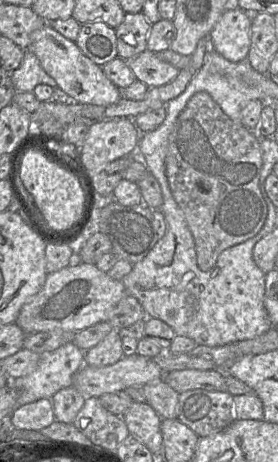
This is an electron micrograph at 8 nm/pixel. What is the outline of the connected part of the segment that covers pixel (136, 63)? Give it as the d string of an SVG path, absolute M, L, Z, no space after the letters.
M148 49L125 61L127 61L136 79L150 88L170 83L180 71L175 66L163 61L157 53Z

